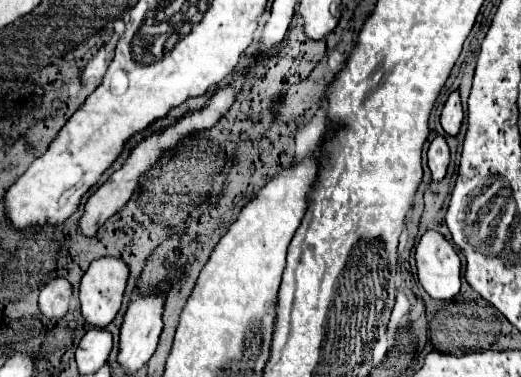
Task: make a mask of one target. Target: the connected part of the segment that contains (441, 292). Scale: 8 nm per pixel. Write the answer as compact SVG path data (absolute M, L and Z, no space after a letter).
M427 231L421 237L415 261L419 283L433 299L453 299L459 293L461 259L439 231Z

